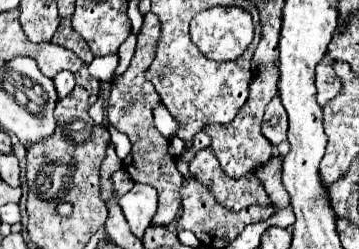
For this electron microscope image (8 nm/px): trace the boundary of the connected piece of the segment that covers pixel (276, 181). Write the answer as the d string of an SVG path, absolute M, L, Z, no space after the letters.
M273 157L269 163L259 167L255 171L255 177L263 181L265 191L277 209L285 209L289 205L289 195L281 183L281 159L279 157Z

